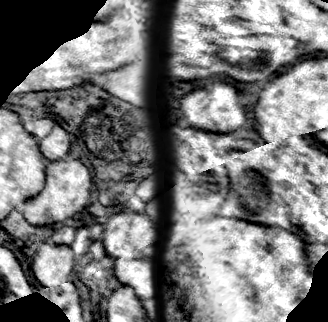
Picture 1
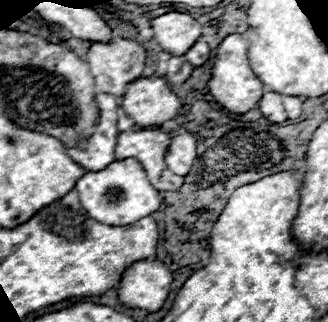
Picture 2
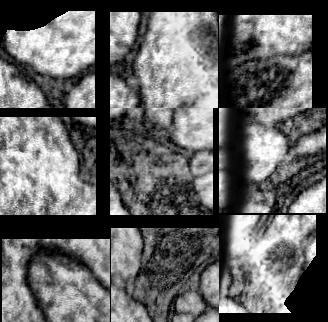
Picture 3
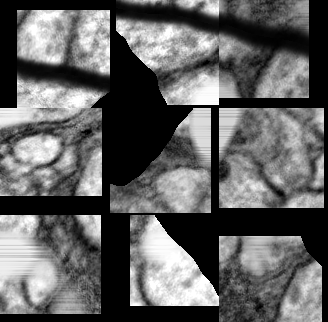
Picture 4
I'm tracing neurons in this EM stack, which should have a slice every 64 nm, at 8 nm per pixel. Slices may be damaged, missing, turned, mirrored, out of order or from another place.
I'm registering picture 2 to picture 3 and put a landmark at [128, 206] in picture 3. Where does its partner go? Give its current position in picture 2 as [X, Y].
[229, 206]

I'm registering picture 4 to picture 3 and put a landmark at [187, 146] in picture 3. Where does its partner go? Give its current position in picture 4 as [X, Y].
[229, 7]

